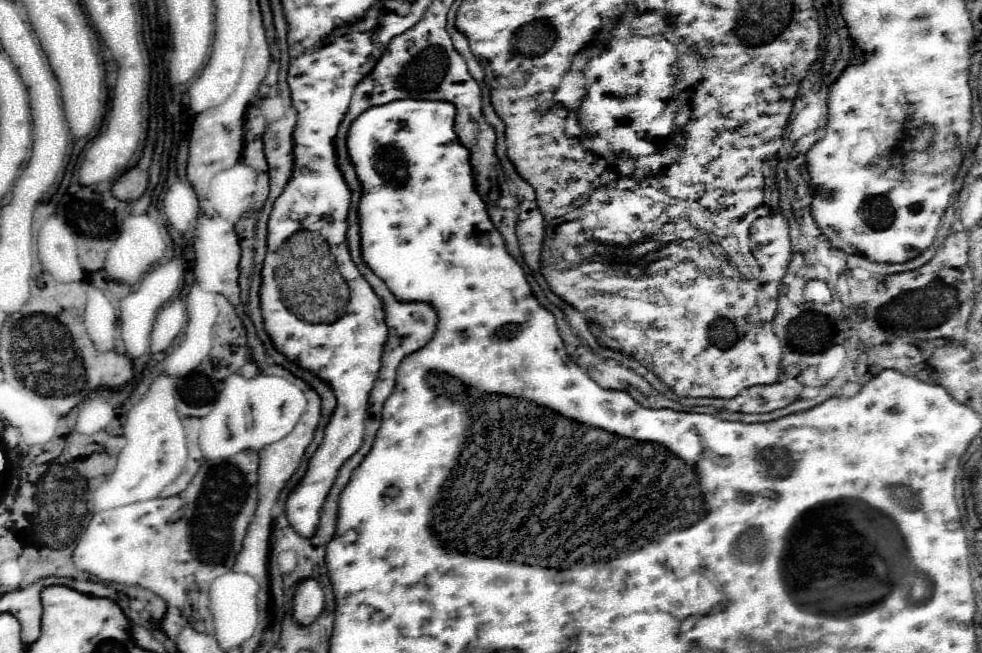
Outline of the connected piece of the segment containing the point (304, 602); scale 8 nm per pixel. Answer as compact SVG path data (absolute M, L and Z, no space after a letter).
M302 579L294 591L294 619L310 625L324 609L324 591L316 579Z

